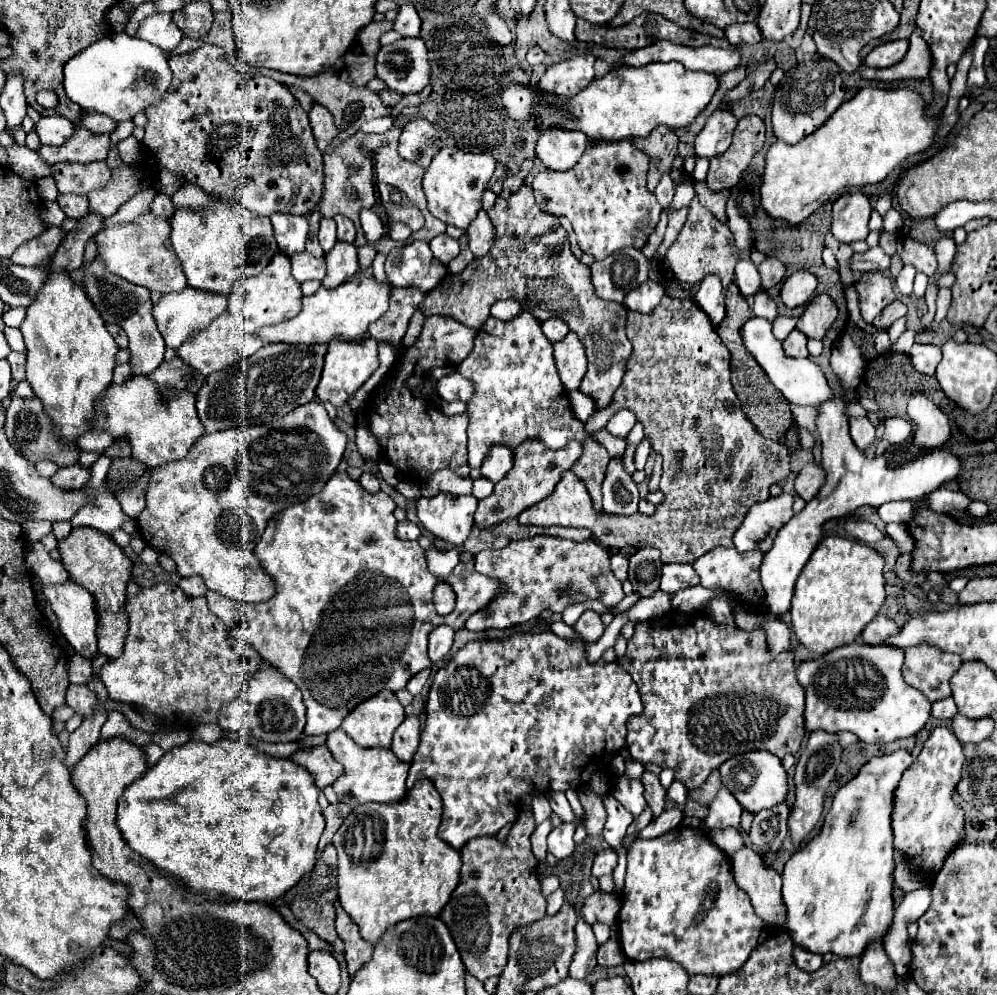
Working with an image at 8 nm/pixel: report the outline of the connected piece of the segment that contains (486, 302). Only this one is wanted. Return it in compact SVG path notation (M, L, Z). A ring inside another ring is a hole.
M522 185L510 199L498 197L488 215L496 231L490 253L472 259L462 273L448 275L424 297L420 311L426 317L454 317L462 325L478 331L492 317L490 307L496 301L516 299L524 309L540 319L540 323L546 319L562 319L584 343L588 355L588 371L582 379L580 391L594 395L598 409L606 407L622 381L626 361L632 353L624 331L626 307L596 297L590 267L580 263L570 251L568 233L558 219L548 211L538 211L530 185Z

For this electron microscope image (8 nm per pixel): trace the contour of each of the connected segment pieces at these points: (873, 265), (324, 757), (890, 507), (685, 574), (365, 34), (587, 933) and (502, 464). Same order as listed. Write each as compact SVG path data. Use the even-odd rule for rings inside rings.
M880 247L868 249L860 255L860 269L862 271L886 271L890 267L890 257L880 251Z
M310 747L310 749L298 749L296 753L292 753L288 757L292 763L308 769L314 777L314 783L322 789L326 785L332 785L332 781L336 777L340 777L340 771L344 771L340 767L340 763L336 763L336 759L332 757L332 753L328 753L324 747Z
M892 501L886 503L878 509L878 515L884 523L900 523L900 521L908 521L910 519L910 511L912 511L912 503L910 501Z
M662 565L662 577L660 577L660 589L666 593L676 593L680 589L698 585L696 573L692 571L692 565Z
M372 21L372 23L368 23L366 27L362 27L362 29L358 31L358 45L360 45L360 49L362 49L366 55L376 57L376 53L378 53L378 49L380 49L378 39L380 39L382 33L390 31L390 27L392 27L390 21L380 21L380 23Z
M578 915L578 923L576 923L576 941L578 941L578 949L570 965L570 977L584 979L596 967L598 943L594 939L592 927L582 919L582 915Z
M496 443L488 451L488 455L486 455L480 471L482 471L484 477L492 479L492 483L498 483L500 479L504 479L508 475L508 471L512 467L514 467L514 449L510 449L504 443Z

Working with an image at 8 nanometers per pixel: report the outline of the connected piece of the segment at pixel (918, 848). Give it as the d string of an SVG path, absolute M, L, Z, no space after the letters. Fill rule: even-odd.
M936 727L912 767L904 771L894 793L894 847L902 851L908 863L928 881L940 873L948 855L966 839L964 811L954 801L954 791L960 781L964 761L964 749L952 731L948 727Z

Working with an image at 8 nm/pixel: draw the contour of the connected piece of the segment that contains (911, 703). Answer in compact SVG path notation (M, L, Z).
M854 641L850 645L832 649L818 659L802 661L796 669L796 679L806 691L806 711L804 711L806 731L808 733L850 731L864 743L880 743L880 745L886 745L900 737L916 735L930 717L930 701L924 699L920 691L906 685L902 677L902 663L904 663L904 649L872 647L862 641Z

